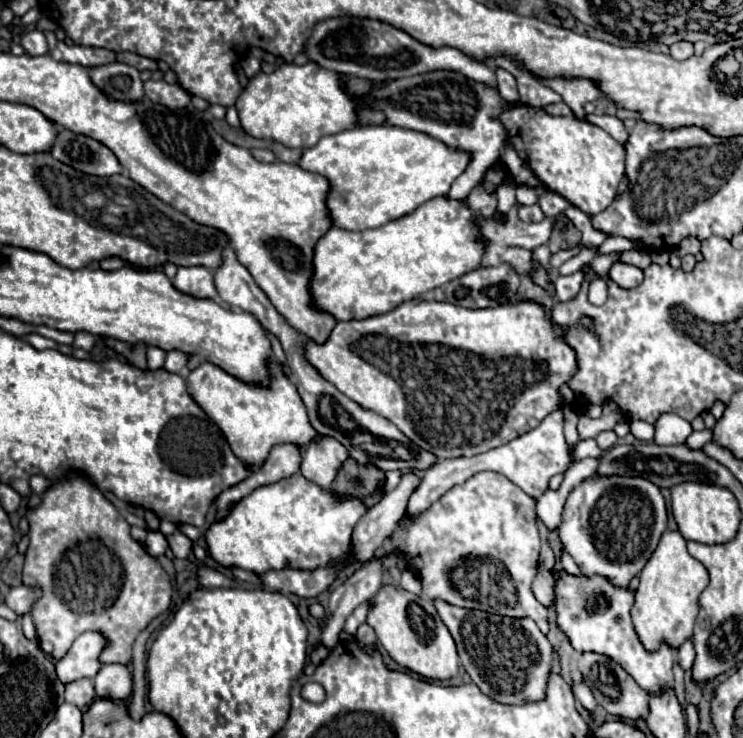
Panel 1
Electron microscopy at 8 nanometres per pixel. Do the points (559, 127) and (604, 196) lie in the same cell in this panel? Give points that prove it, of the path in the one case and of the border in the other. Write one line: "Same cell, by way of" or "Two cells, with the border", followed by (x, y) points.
Same cell, by way of (576, 147), (585, 156), (598, 195)

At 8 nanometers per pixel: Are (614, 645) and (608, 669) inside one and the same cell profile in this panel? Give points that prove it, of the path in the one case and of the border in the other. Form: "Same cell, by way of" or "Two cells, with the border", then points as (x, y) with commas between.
Two cells, with the border (579, 655), (581, 653), (595, 652), (609, 656), (614, 662), (620, 664), (649, 693)

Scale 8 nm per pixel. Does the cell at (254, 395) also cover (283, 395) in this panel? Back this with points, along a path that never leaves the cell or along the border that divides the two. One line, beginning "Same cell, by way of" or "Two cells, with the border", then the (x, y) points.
Same cell, by way of (269, 395)

